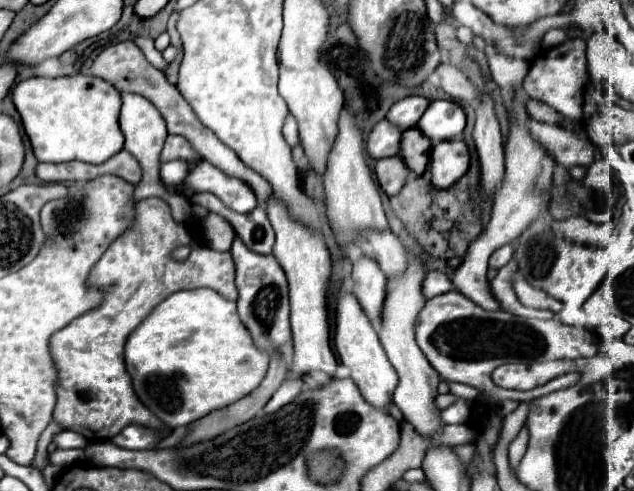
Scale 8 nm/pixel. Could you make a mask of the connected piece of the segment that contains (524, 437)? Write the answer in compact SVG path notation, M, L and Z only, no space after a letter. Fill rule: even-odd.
M523 425L519 435L509 443L509 463L513 469L519 465L525 449L527 449L527 441L529 441L529 433L527 433L527 427Z

